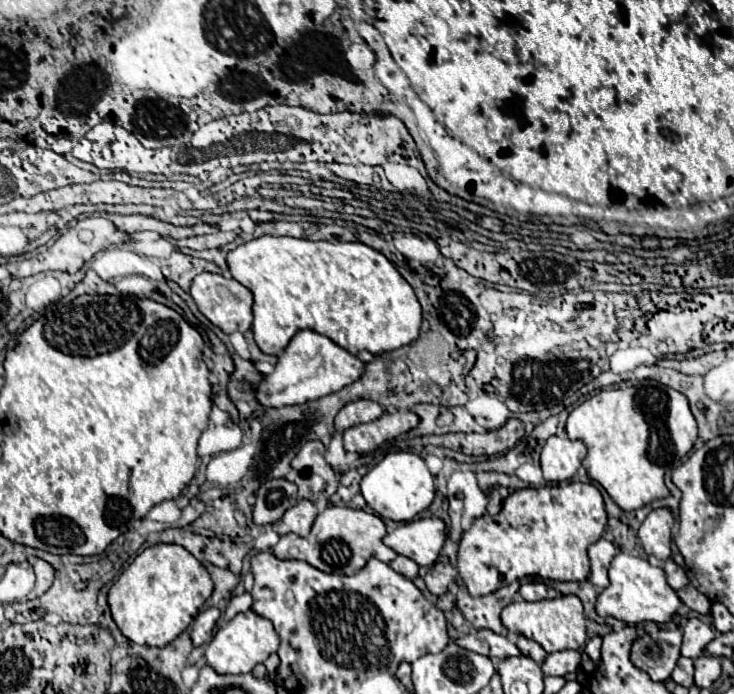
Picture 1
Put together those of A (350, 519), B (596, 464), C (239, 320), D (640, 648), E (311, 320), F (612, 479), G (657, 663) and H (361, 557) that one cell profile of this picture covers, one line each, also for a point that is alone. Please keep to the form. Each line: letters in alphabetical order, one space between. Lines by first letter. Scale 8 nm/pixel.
A H
B F
C
D G
E

